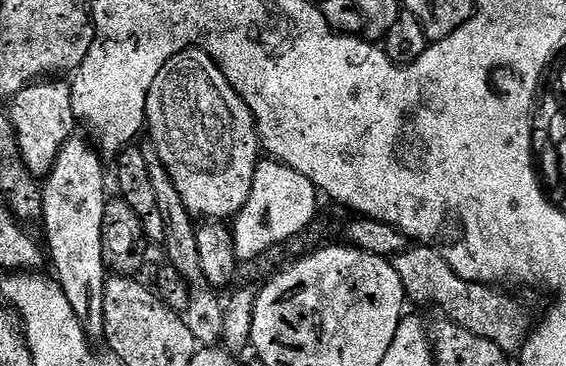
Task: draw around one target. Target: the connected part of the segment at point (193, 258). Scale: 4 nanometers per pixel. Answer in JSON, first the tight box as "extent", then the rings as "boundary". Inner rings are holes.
{"extent":[144,146,224,347],"boundary":[[[151,146],[145,147],[144,157],[146,166],[150,170],[150,182],[154,185],[158,211],[162,213],[162,230],[164,231],[162,247],[168,251],[167,263],[180,271],[188,287],[188,305],[182,309],[184,321],[186,326],[190,326],[190,334],[194,334],[203,347],[213,347],[223,339],[224,310],[222,300],[217,297],[219,296],[217,291],[206,281],[202,271],[202,262],[198,258],[197,225],[194,223],[193,216],[186,210],[166,166],[162,166],[156,149]]]}

